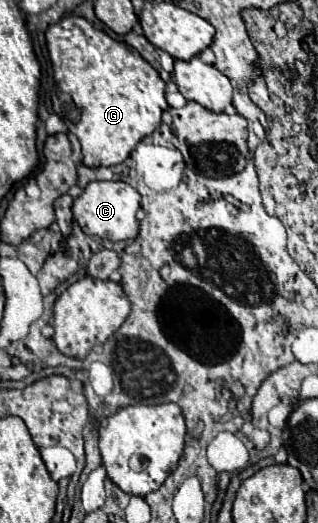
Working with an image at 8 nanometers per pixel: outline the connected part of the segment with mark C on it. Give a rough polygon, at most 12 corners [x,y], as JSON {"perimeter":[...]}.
{"perimeter":[[93,181],[73,201],[87,235],[131,241],[139,193]]}

